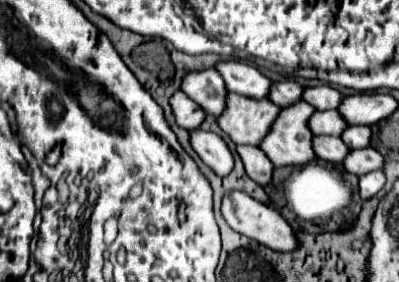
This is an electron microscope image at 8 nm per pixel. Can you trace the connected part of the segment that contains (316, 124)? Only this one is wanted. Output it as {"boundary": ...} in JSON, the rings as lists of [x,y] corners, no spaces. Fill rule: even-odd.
{"boundary":[[[314,111],[308,119],[308,129],[312,131],[312,135],[340,135],[344,127],[348,125],[344,123],[344,119],[340,119],[338,111]]]}

